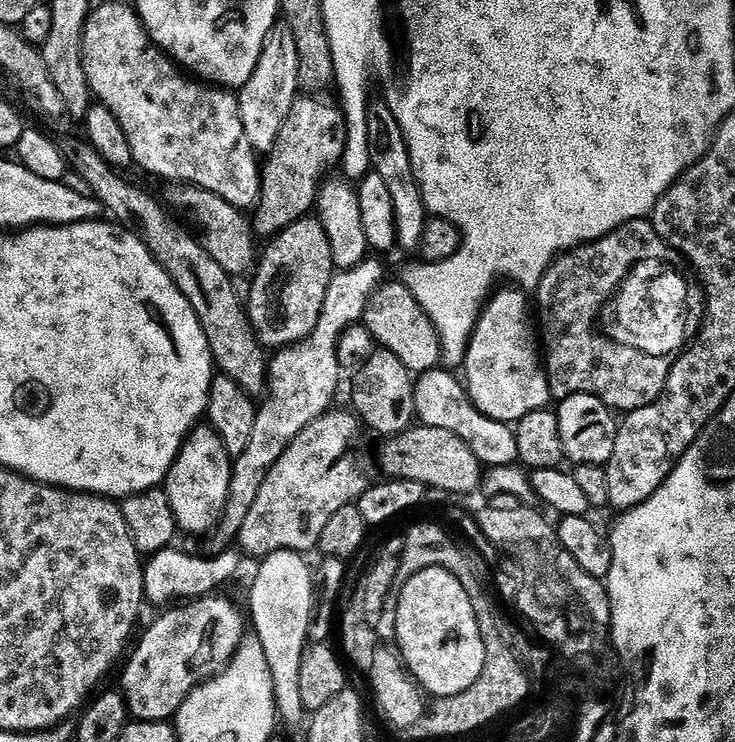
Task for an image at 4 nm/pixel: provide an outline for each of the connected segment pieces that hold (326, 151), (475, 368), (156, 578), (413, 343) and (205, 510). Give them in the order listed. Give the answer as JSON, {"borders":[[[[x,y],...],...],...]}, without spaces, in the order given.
{"borders":[[[[300,94],[295,97],[276,144],[262,164],[260,202],[254,209],[254,227],[261,237],[275,237],[277,232],[283,232],[315,209],[324,167],[332,163],[335,165],[344,152],[347,142],[344,109],[339,103],[327,104],[319,100],[316,97],[319,95],[308,95],[312,96]]],[[[516,286],[505,288],[508,288],[505,292],[497,291],[480,313],[480,321],[476,323],[472,341],[468,344],[462,376],[468,396],[480,413],[512,426],[526,414],[547,409],[554,397],[542,363],[538,324],[524,297],[527,295]]],[[[169,546],[161,552],[151,553],[144,565],[144,599],[150,605],[172,606],[177,602],[198,600],[201,596],[219,593],[227,580],[232,580],[240,572],[241,553],[235,547],[223,549],[221,556],[212,556],[203,560],[200,556],[191,556],[188,552],[179,552],[176,546]]],[[[384,282],[376,289],[365,308],[362,323],[365,328],[370,330],[373,341],[383,351],[394,354],[394,358],[398,358],[398,362],[402,362],[402,366],[406,366],[413,374],[429,372],[441,367],[442,357],[440,355],[440,335],[438,330],[434,326],[434,322],[430,322],[430,318],[422,310],[418,298],[414,298],[414,294],[402,282],[396,282],[396,284]]],[[[197,426],[188,434],[188,439],[176,455],[162,490],[170,498],[177,529],[192,536],[204,536],[219,525],[224,516],[224,507],[230,494],[233,457],[228,455],[222,438],[210,426]]]]}

